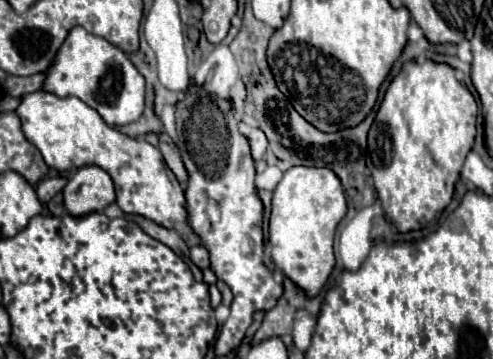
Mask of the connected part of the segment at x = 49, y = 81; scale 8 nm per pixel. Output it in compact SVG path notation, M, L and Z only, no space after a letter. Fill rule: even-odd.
M82 27L70 29L52 65L44 71L42 91L56 97L78 97L110 125L128 125L144 111L144 77L128 55L102 37L86 33Z

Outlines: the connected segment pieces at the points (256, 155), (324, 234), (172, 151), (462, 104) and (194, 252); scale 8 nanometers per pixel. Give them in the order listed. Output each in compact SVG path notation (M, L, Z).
M244 127L244 135L248 139L252 159L260 161L266 153L266 135L260 129L254 129L254 127Z
M292 167L274 189L268 231L272 261L308 297L316 297L334 271L334 233L344 215L346 197L340 179L330 169Z
M166 133L160 135L160 151L162 151L162 155L164 155L166 165L168 165L168 167L172 169L172 173L176 175L176 179L182 183L182 187L186 187L186 183L188 183L188 171L186 171L182 159L180 159L178 149L174 147L172 139L170 139Z
M432 61L406 63L398 77L390 83L384 101L376 113L374 125L368 133L366 165L374 179L376 195L382 203L386 219L398 233L410 233L422 229L422 225L438 219L452 201L454 185L460 177L460 169L474 145L476 135L476 101L472 93L456 79L454 69Z
M196 245L190 249L190 259L194 261L196 267L200 269L206 269L210 267L210 259L208 259L208 249L204 245Z

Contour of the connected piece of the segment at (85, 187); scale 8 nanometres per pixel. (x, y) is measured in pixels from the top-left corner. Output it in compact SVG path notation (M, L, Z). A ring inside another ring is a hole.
M94 165L78 169L64 187L64 207L70 215L104 211L114 199L116 195L110 175Z

